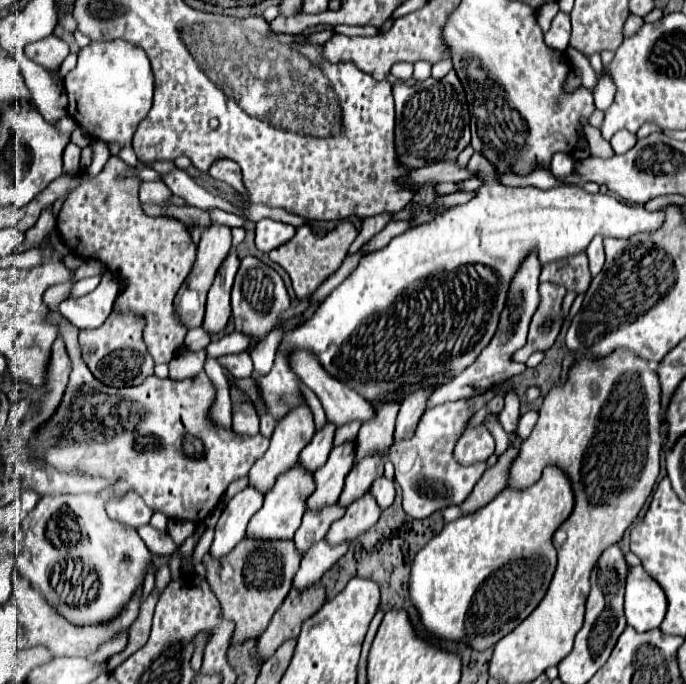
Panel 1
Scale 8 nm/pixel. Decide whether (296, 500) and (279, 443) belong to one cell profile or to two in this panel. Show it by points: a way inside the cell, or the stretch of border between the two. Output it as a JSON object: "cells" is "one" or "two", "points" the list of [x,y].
{"cells":"two","points":[[265,495],[274,487],[278,476],[284,474],[286,470],[292,468],[299,461]]}

